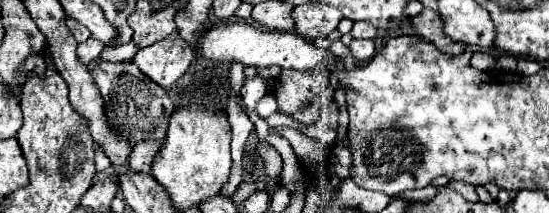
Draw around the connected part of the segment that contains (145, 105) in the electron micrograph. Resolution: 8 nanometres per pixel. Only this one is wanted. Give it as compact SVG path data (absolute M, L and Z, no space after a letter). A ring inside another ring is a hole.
M96 57L86 67L98 85L100 95L104 97L104 115L108 117L108 127L112 133L128 139L132 145L146 139L164 141L168 117L176 107L176 101L164 87L144 77L144 73L140 73L136 63L132 61L112 63L112 61L102 61L100 57Z

